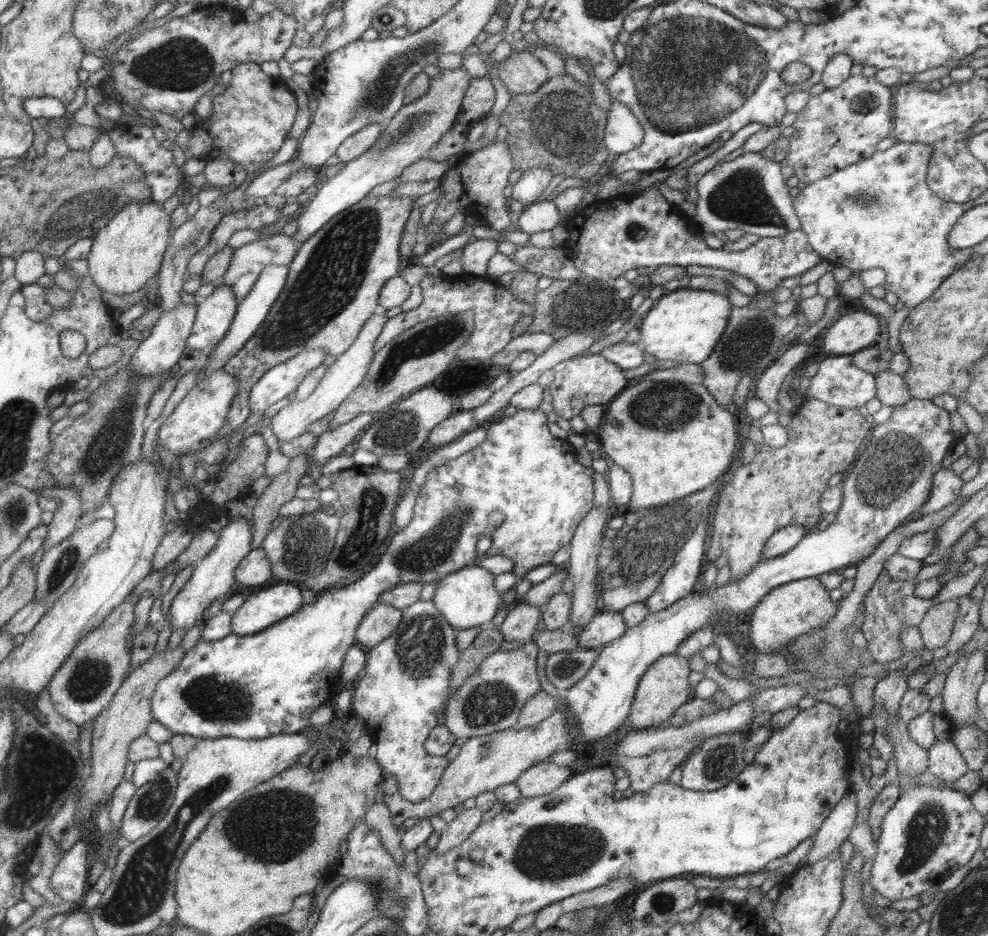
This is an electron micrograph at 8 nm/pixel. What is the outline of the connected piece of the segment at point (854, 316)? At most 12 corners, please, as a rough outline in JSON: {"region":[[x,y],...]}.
{"region":[[851,311],[827,328],[825,354],[852,355],[879,334],[877,316]]}

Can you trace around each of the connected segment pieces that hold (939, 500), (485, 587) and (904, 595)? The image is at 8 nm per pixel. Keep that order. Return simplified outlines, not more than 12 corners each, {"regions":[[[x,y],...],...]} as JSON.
{"regions":[[[937,469],[931,492],[915,516],[952,504],[961,491],[959,475]],[[476,564],[432,582],[434,608],[456,632],[505,608]],[[881,568],[863,598],[860,632],[875,663],[903,654],[904,626],[918,626],[932,598]]]}

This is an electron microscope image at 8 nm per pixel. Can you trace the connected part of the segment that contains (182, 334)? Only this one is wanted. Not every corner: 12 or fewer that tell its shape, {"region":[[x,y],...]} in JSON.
{"region":[[193,304],[161,310],[129,365],[157,375],[179,360],[195,318]]}

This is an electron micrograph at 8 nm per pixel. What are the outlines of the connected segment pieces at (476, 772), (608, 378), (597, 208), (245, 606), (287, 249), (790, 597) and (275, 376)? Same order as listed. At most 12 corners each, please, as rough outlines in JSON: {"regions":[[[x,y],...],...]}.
{"regions":[[[560,704],[535,726],[469,737],[418,803],[385,777],[391,824],[515,782],[572,746]],[[600,353],[556,364],[548,386],[564,420],[606,405],[630,381]],[[651,186],[566,222],[583,276],[709,266],[777,289],[823,259],[801,229],[736,252]],[[285,582],[245,598],[230,632],[258,634],[299,611],[301,585]],[[281,232],[233,250],[221,283],[239,302],[265,266],[287,267],[299,242]],[[817,577],[769,590],[753,607],[756,653],[824,626],[837,603]],[[307,349],[266,370],[249,390],[251,414],[290,397],[325,357]]]}

